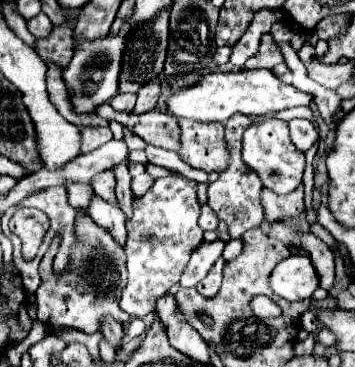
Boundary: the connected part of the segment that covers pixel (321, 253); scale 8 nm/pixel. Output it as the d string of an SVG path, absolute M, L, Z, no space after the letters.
M310 232L296 234L296 236L302 242L302 248L306 248L306 252L312 256L310 260L320 278L320 288L330 290L334 284L334 252Z

